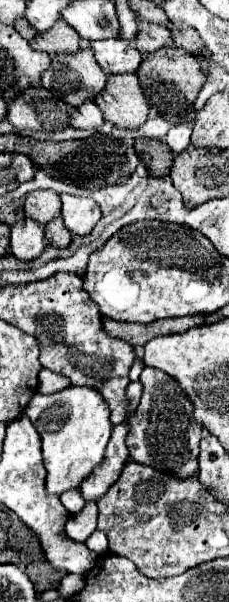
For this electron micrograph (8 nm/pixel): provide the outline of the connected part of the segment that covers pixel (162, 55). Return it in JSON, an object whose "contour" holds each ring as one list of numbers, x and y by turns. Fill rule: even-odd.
{"contour":[[168,46,166,50,146,54,142,60,142,68,138,68,138,78,148,104,162,116,158,120,164,120,170,126,192,122,192,118,196,116,194,100,200,88,206,84,206,76,202,74,200,64,192,54,176,46]]}

